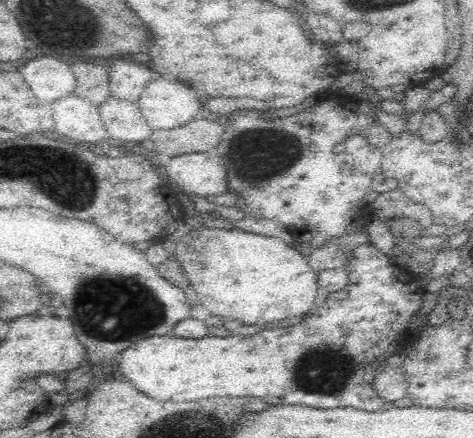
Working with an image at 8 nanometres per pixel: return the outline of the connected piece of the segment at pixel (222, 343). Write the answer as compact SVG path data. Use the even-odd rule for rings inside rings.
M369 241L351 251L351 259L344 269L347 287L326 295L325 305L315 309L303 323L261 331L251 339L151 337L121 353L119 371L141 393L159 401L195 403L223 397L225 393L231 397L253 395L273 405L384 409L388 404L373 390L373 379L387 358L398 353L399 341L419 315L423 285L408 268L391 260ZM219 387L225 391L219 391Z

